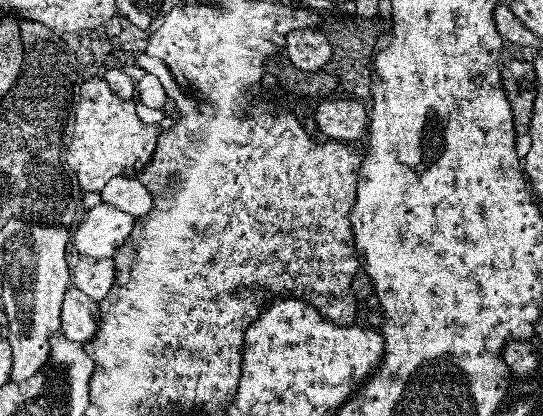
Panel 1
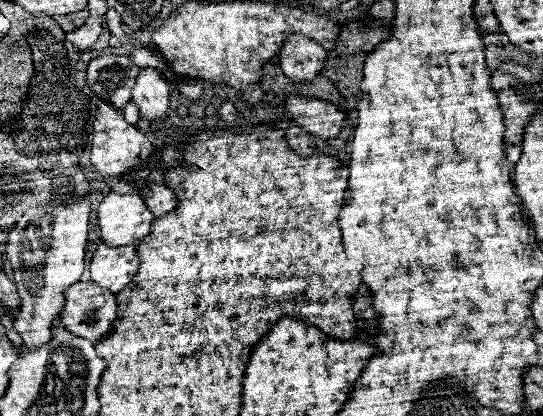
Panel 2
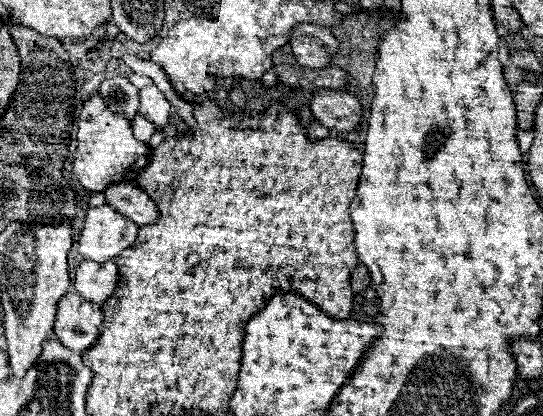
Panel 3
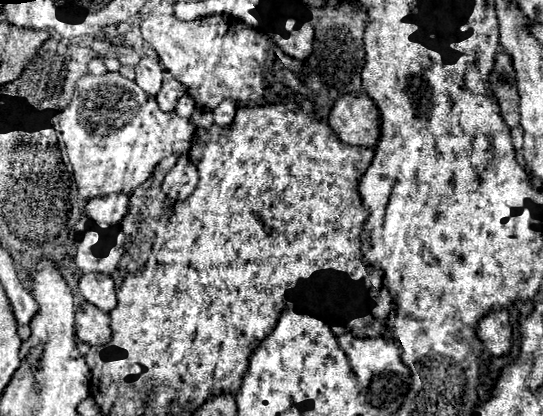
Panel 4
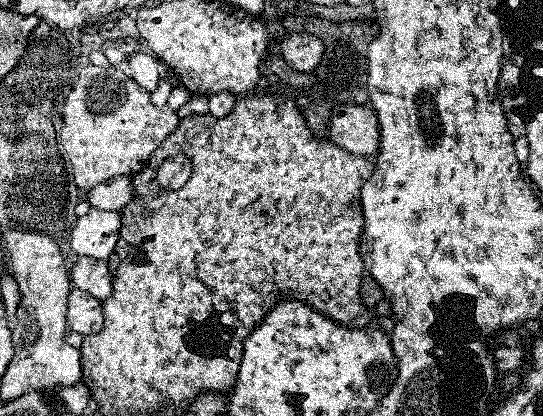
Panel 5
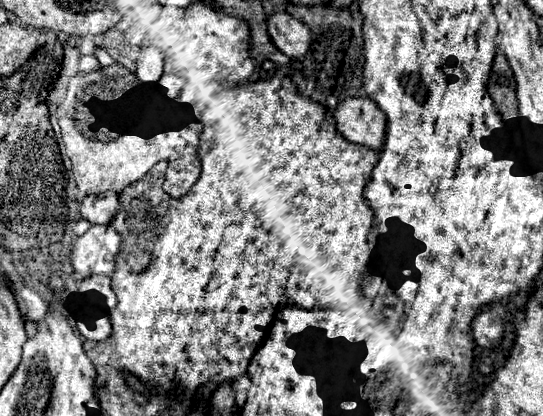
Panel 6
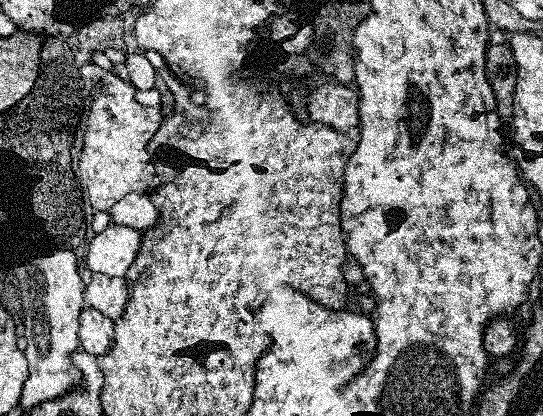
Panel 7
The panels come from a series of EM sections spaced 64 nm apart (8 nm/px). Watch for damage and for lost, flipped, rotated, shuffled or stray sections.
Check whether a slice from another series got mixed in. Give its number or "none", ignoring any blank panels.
none

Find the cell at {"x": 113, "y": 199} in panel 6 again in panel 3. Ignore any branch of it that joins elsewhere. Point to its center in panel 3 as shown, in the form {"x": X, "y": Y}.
{"x": 125, "y": 197}

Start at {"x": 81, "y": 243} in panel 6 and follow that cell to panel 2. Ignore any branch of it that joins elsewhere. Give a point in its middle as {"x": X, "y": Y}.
{"x": 124, "y": 218}

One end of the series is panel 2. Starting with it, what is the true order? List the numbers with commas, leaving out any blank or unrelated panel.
2, 3, 1, 7, 5, 4, 6

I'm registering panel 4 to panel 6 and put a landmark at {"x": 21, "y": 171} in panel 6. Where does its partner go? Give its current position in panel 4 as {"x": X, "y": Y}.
{"x": 21, "y": 173}

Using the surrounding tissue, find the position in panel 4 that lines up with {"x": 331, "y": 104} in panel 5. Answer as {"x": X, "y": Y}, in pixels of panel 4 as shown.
{"x": 325, "y": 93}

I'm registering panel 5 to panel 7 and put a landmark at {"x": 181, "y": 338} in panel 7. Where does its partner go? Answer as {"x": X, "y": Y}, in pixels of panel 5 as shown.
{"x": 167, "y": 317}

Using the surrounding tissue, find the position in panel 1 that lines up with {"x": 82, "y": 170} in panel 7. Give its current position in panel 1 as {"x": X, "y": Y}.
{"x": 66, "y": 156}

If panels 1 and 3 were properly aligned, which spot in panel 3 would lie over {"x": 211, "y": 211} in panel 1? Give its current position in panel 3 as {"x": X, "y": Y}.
{"x": 213, "y": 203}

